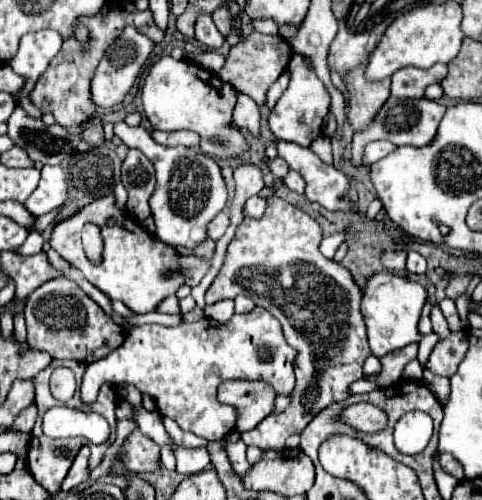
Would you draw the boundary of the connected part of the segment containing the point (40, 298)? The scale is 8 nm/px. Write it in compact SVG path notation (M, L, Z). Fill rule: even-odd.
M55 277L37 287L25 303L27 343L33 349L47 351L53 359L75 359L81 363L93 363L107 357L125 341L125 331L113 323L113 319L89 299L73 281Z

